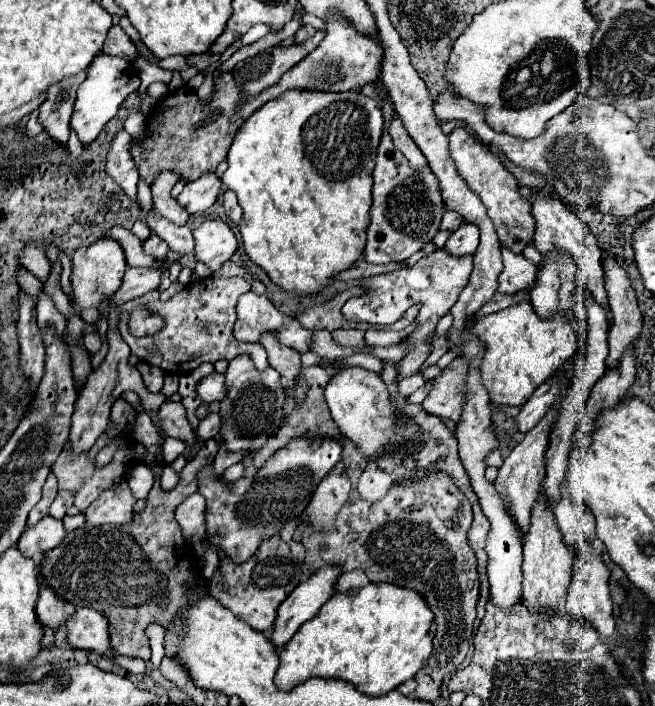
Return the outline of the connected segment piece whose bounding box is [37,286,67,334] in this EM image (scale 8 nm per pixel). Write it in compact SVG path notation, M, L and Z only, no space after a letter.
M43 286L39 290L37 298L39 298L39 302L37 302L37 322L39 322L39 328L43 330L47 324L51 324L51 326L57 328L59 334L63 334L63 330L67 326L67 320L65 320L65 316L61 312L57 312L53 300L49 300L49 294L45 292Z

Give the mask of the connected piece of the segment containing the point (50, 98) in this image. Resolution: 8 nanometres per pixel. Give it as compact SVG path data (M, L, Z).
M79 72L79 74L73 74L65 80L61 80L59 84L49 86L47 98L39 106L39 122L41 122L43 130L53 140L57 140L61 146L67 146L67 140L71 134L69 120L71 120L77 88L85 80L85 76L87 76L87 72Z

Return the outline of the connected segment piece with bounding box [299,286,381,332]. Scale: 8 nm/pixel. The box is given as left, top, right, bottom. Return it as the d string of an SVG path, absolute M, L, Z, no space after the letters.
M355 286L339 296L335 296L333 300L321 304L321 306L313 306L309 310L305 310L303 314L299 314L299 322L303 322L303 326L307 330L339 330L339 328L359 328L359 330L381 330L381 326L373 326L373 324L365 324L365 322L349 322L345 320L345 316L341 314L343 304L351 298L351 296L359 296L363 294L363 286Z

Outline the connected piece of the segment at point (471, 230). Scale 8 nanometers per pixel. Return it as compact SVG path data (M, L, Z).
M463 224L457 228L449 240L445 242L445 250L449 250L453 256L467 256L473 254L479 246L479 230L473 224Z

